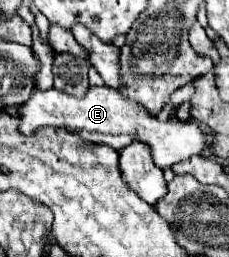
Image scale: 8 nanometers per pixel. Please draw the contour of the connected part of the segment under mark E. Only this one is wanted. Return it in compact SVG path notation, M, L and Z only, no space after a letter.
M91 87L83 99L71 97L63 91L35 91L27 103L19 107L19 131L23 135L33 133L39 125L55 125L65 127L71 133L77 133L85 141L105 143L113 149L123 149L131 145L131 141L141 141L151 147L151 155L157 167L165 169L173 163L189 159L193 155L203 155L207 151L207 135L191 121L191 123L169 123L151 117L141 105L121 95L111 87Z

